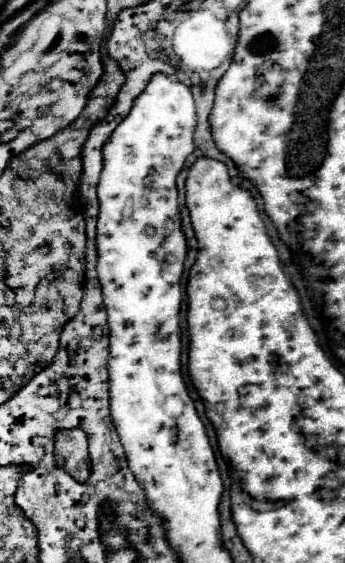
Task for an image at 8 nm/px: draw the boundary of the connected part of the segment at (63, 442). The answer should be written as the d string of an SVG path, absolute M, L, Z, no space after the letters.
M64 429L56 433L54 441L56 463L64 467L68 475L72 475L78 483L84 483L90 473L90 455L88 441L82 429Z

